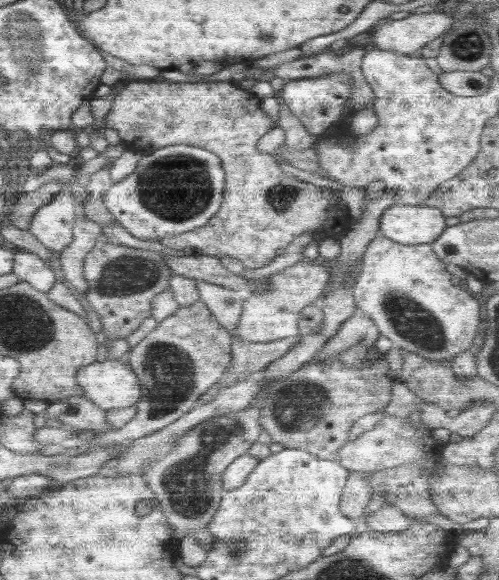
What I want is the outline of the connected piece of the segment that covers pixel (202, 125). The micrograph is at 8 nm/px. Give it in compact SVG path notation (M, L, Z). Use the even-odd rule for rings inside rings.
M162 80L139 81L122 84L114 98L111 110L105 116L107 127L115 129L122 141L134 145L134 151L162 149L175 144L187 144L211 151L221 159L226 183L219 211L203 227L162 239L148 239L175 250L190 247L204 255L239 259L245 269L258 269L276 257L277 249L284 249L300 235L313 233L316 237L331 237L330 227L344 215L336 206L334 198L329 198L327 189L304 183L284 173L271 154L258 150L256 142L278 126L276 121L260 109L261 98L231 82L179 83Z

